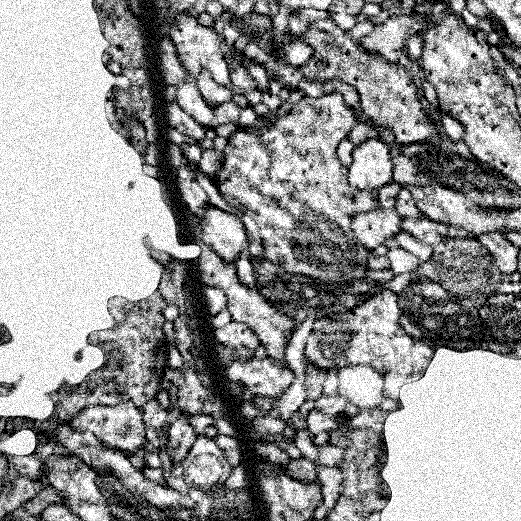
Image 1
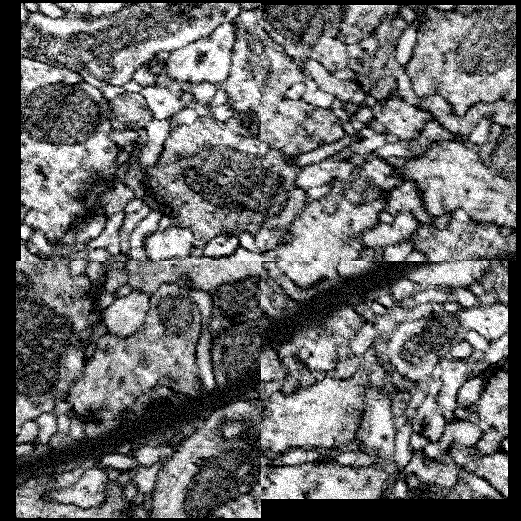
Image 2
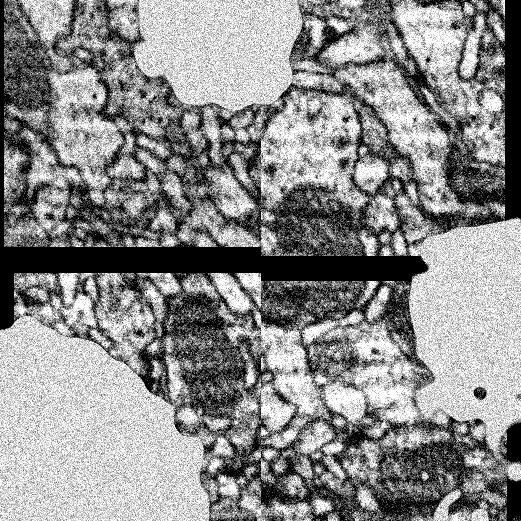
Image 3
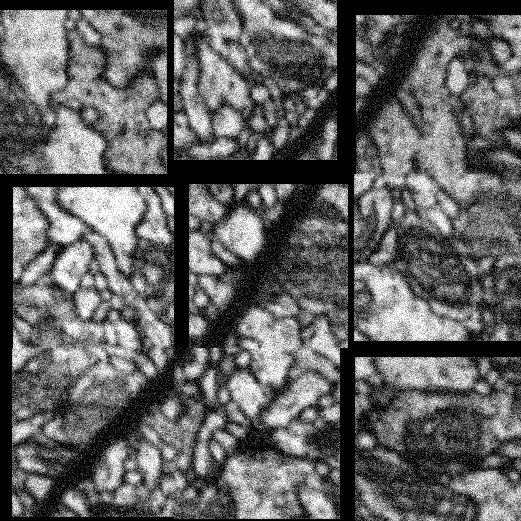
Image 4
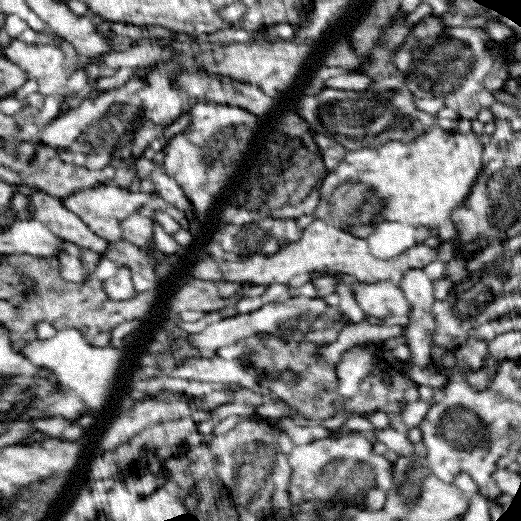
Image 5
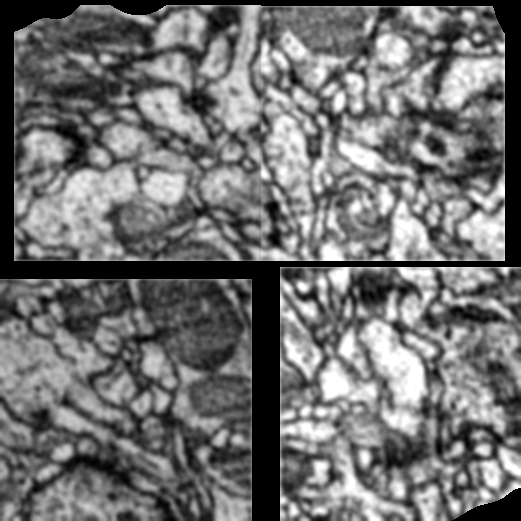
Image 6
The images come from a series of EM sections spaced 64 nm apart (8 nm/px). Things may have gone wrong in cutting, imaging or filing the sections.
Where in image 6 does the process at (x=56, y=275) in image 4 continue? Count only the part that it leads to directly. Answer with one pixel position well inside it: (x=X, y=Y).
(x=455, y=208)

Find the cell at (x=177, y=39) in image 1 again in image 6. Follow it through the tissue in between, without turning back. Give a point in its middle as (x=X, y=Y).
(x=334, y=380)

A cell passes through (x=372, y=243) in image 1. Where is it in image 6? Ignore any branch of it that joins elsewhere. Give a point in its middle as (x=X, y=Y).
(x=118, y=387)

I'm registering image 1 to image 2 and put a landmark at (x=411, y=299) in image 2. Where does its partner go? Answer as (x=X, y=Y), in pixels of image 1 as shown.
(x=244, y=67)

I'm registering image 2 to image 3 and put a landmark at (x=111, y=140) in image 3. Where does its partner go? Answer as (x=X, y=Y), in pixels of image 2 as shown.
(x=428, y=203)

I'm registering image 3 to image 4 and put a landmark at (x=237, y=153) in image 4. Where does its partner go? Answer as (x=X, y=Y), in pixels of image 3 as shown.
(x=237, y=119)

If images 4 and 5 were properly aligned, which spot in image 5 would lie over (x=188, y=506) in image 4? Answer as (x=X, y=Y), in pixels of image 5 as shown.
(x=444, y=410)

